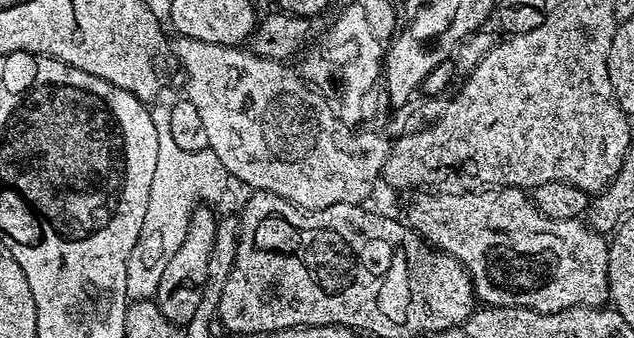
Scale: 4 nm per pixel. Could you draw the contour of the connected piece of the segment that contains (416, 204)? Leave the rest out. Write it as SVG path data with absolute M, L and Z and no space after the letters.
M482 187L479 193L426 193L418 197L410 205L405 220L409 228L413 229L419 237L423 237L427 243L439 249L442 253L452 255L464 266L470 276L470 282L474 284L474 296L486 307L524 307L541 313L555 313L571 309L577 305L592 305L602 307L607 304L610 296L608 287L608 251L610 246L607 238L596 230L591 229L589 224L581 220L569 221L568 219L548 219L534 205L525 189L507 189L505 187Z

